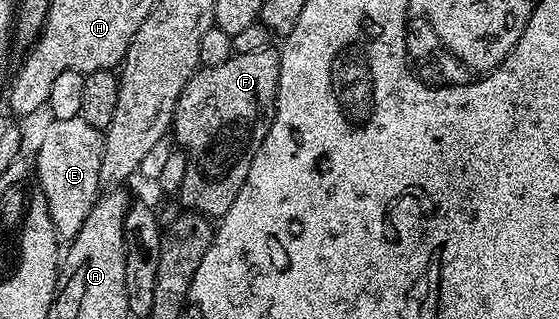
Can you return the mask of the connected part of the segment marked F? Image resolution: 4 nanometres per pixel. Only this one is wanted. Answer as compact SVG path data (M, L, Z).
M271 46L253 54L235 52L225 62L221 62L221 66L200 67L193 78L189 78L175 107L173 121L174 143L184 148L180 149L187 158L185 178L177 193L178 199L183 199L184 209L208 218L222 218L229 206L233 206L233 198L237 198L241 186L245 186L249 166L261 142L265 142L265 134L269 134L278 93L279 52Z

